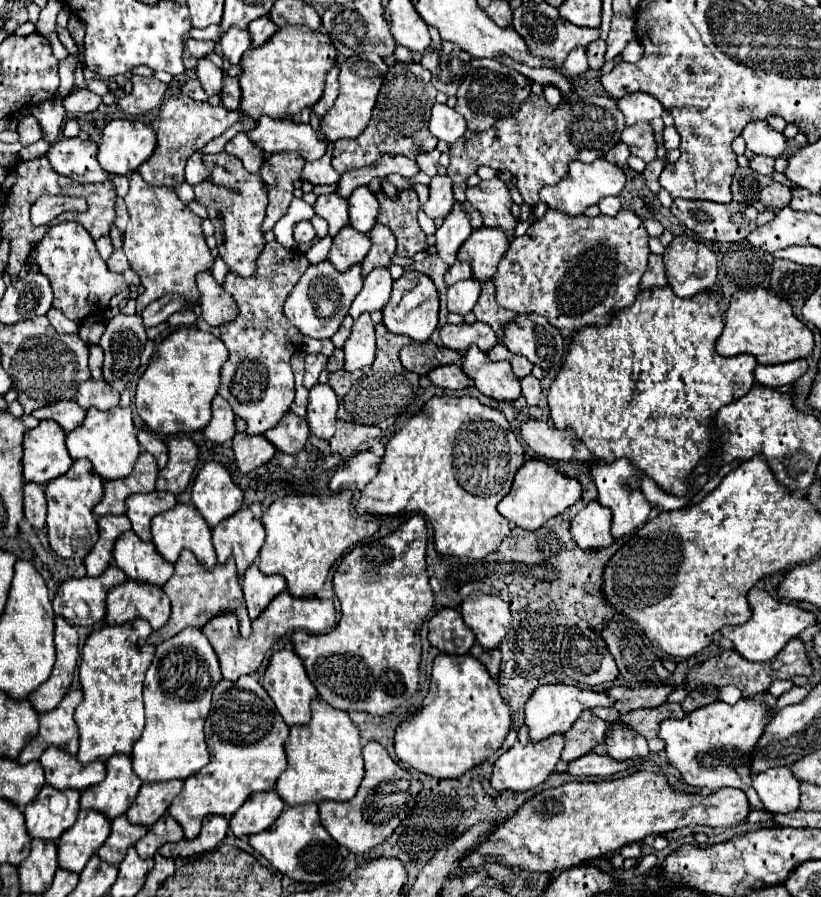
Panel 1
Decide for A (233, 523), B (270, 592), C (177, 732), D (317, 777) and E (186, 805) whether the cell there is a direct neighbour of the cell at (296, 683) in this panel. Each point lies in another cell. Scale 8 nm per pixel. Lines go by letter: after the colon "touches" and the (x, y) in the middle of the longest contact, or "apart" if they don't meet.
A: apart
B: apart
C: apart
D: touches (310, 714)
E: touches (275, 706)

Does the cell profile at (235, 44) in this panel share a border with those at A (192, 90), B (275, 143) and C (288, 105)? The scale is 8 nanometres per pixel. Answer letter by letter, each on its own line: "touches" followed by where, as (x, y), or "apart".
A: apart
B: apart
C: touches (243, 54)

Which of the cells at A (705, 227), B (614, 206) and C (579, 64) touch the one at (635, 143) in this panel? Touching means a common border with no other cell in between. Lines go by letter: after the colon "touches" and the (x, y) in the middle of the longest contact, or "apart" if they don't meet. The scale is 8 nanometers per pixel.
A: apart
B: apart
C: apart

